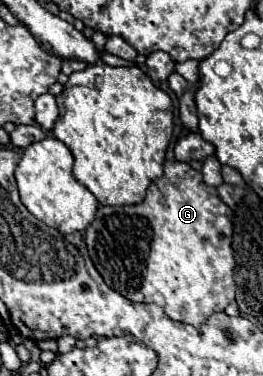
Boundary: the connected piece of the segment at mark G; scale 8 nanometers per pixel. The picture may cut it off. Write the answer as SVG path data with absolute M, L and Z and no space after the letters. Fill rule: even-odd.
M165 161L163 177L149 185L143 203L125 207L99 205L93 223L85 231L85 243L91 261L113 291L121 293L129 301L155 303L165 309L169 319L197 327L203 325L209 315L223 311L235 301L231 217L233 211L219 199L215 187L203 183L203 175L199 171L189 163Z

